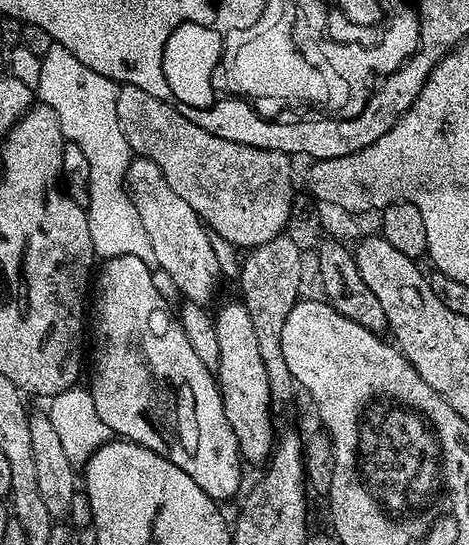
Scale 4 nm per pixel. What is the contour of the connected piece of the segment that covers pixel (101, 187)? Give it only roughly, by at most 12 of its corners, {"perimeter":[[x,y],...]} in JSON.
{"perimeter":[[68,48],[37,65],[37,97],[88,156],[95,255],[153,263],[125,188],[119,83]]}

